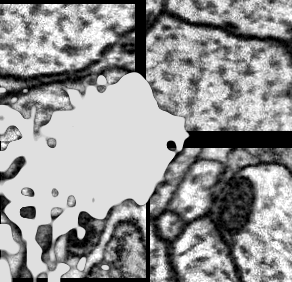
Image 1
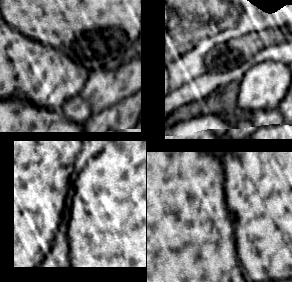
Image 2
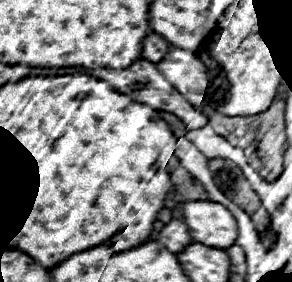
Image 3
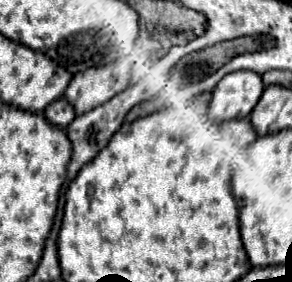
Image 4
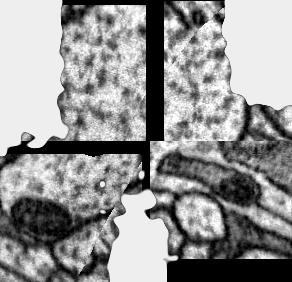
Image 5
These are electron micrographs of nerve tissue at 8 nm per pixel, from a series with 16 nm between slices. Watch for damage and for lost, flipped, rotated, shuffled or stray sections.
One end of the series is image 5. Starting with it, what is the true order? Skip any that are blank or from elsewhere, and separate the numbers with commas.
5, 2, 1, 3, 4

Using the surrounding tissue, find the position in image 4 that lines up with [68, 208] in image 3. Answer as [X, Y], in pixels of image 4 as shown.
[195, 235]

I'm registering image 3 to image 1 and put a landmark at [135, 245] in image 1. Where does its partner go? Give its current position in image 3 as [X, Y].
[277, 159]

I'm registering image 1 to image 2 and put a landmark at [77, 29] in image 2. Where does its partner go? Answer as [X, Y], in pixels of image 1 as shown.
[249, 228]

